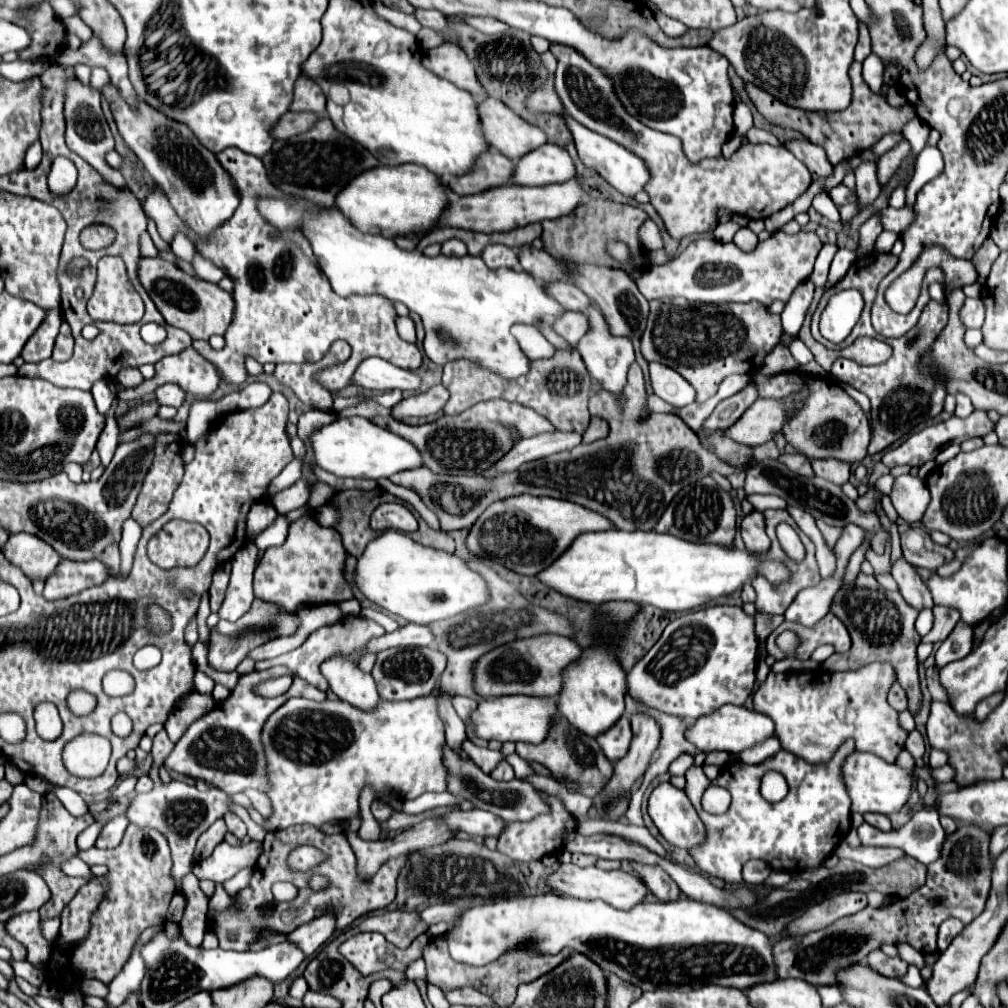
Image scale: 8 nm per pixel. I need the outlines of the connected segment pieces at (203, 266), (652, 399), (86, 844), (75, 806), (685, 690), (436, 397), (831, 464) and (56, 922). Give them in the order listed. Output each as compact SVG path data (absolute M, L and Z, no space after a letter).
M196 250L196 254L194 254L192 266L194 266L194 270L196 270L196 276L202 278L202 280L208 280L208 282L220 282L220 280L226 276L218 266L214 266L210 260L206 260L198 250Z
M650 394L650 396L646 398L646 410L650 410L652 414L654 414L654 412L674 412L674 406L668 406L664 400L660 400L660 398L656 398L654 394Z
M94 822L90 828L86 828L86 830L78 836L78 848L80 848L80 850L92 848L94 842L96 842L96 838L98 838L98 834L100 834L100 828L102 828L102 824L98 824L98 822Z
M56 786L52 792L54 792L56 798L66 806L66 810L68 810L70 814L82 816L82 814L88 812L88 806L86 806L86 802L82 800L82 796L80 796L78 792L74 792L74 790L70 790L70 788L62 788L62 786Z
M708 606L696 612L688 612L672 620L662 632L660 640L650 648L650 652L628 672L630 696L646 708L656 708L664 714L694 722L696 718L710 714L722 704L742 706L746 702L756 682L756 656L758 638L754 634L754 618L748 616L740 606Z
M432 386L426 392L400 400L392 408L390 416L394 420L404 420L408 416L430 416L430 414L440 412L446 402L448 402L448 390L444 390L444 386Z
M814 458L812 468L814 468L816 476L826 478L838 486L842 486L844 482L850 480L850 464L840 462L836 458Z
M50 918L50 920L44 920L42 922L42 934L48 942L54 942L56 936L58 936L58 930L60 930L60 918Z

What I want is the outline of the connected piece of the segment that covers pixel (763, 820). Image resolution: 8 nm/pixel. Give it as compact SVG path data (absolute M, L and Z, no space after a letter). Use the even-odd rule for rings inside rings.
M854 740L840 744L836 754L822 764L808 764L802 758L780 750L772 758L760 764L744 764L734 760L722 766L720 776L716 778L718 786L724 786L732 794L732 804L726 814L714 816L702 810L700 798L704 790L712 784L700 766L692 766L686 772L686 796L696 808L698 816L706 826L706 838L700 846L690 850L696 866L712 876L726 880L728 884L742 884L742 868L748 860L762 860L772 870L784 870L788 874L800 874L808 868L818 868L834 852L834 848L848 836L850 820L850 802L840 780L840 766L848 754L854 750ZM776 770L784 774L788 782L788 796L782 802L770 804L760 794L760 780L766 772Z

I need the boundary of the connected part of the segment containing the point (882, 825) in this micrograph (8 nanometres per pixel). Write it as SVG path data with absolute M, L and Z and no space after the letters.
M864 814L864 820L866 820L870 826L880 828L880 830L884 830L884 832L892 830L892 826L890 826L890 818L884 816L884 814Z

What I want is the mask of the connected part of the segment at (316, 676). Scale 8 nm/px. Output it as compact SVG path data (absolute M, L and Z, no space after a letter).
M348 616L342 620L342 624L334 624L334 626L324 626L316 632L312 632L304 644L288 654L282 654L278 658L272 658L272 660L260 660L256 662L256 670L264 670L264 668L270 668L270 666L278 666L278 664L284 664L288 666L296 676L304 678L306 682L310 682L312 686L320 688L320 690L328 690L328 682L324 682L324 676L320 674L320 662L328 660L332 654L350 654L352 650L360 650L364 648L364 644L374 638L374 636L380 636L384 634L382 628L376 624L376 622L370 622L370 620L364 620L364 618L358 618L358 616Z

